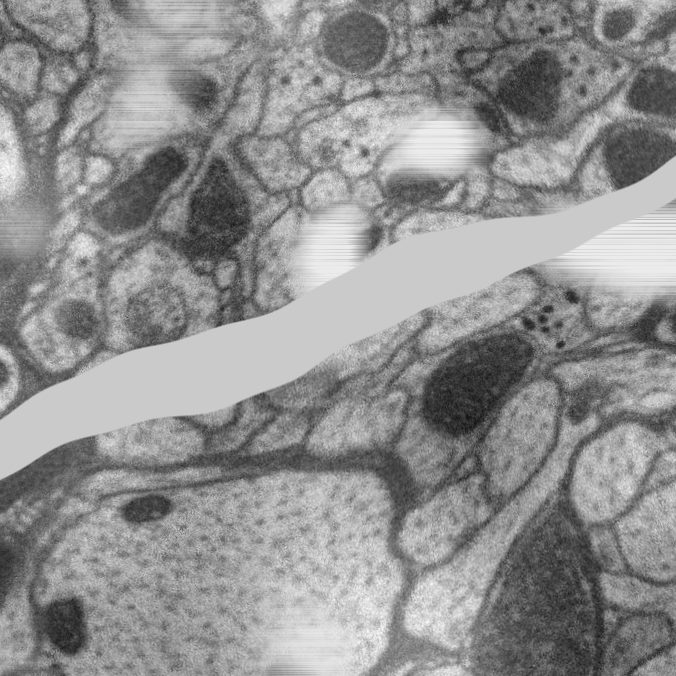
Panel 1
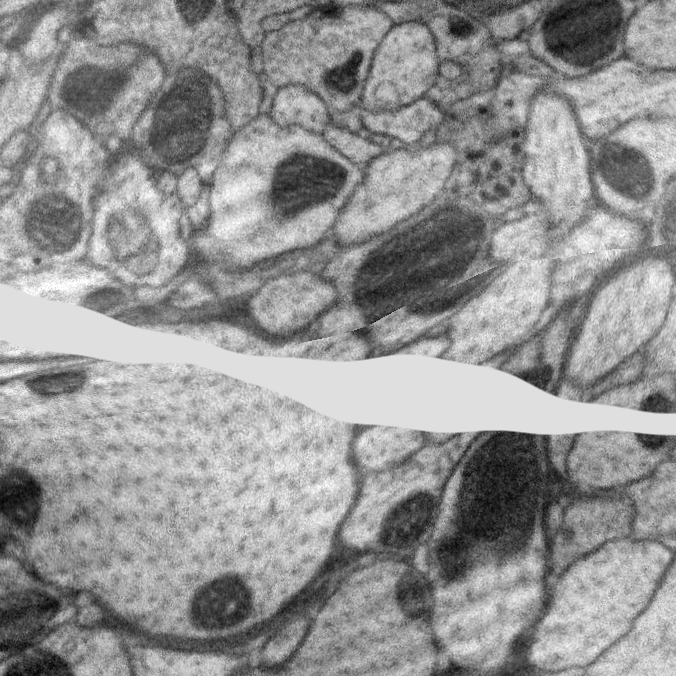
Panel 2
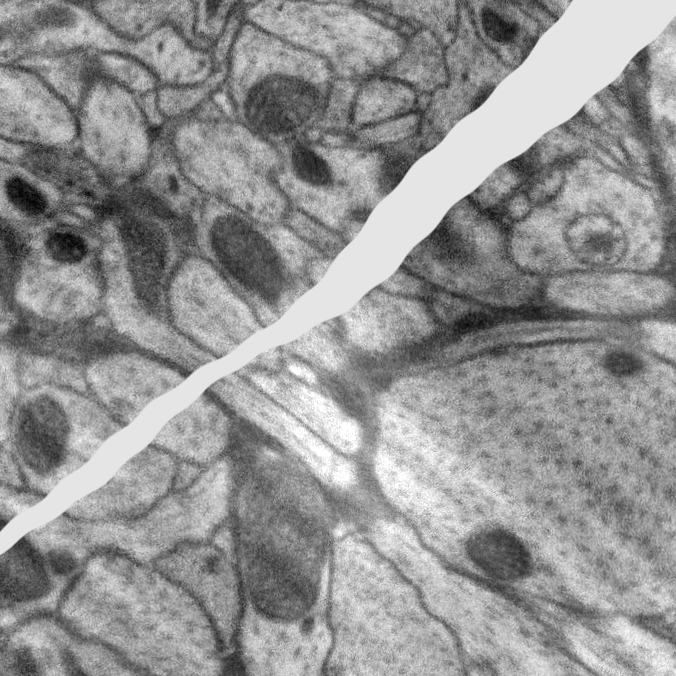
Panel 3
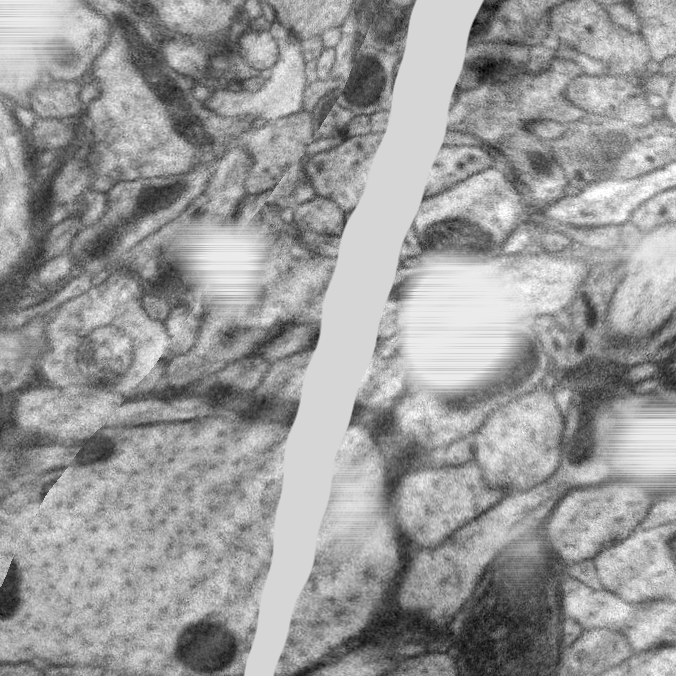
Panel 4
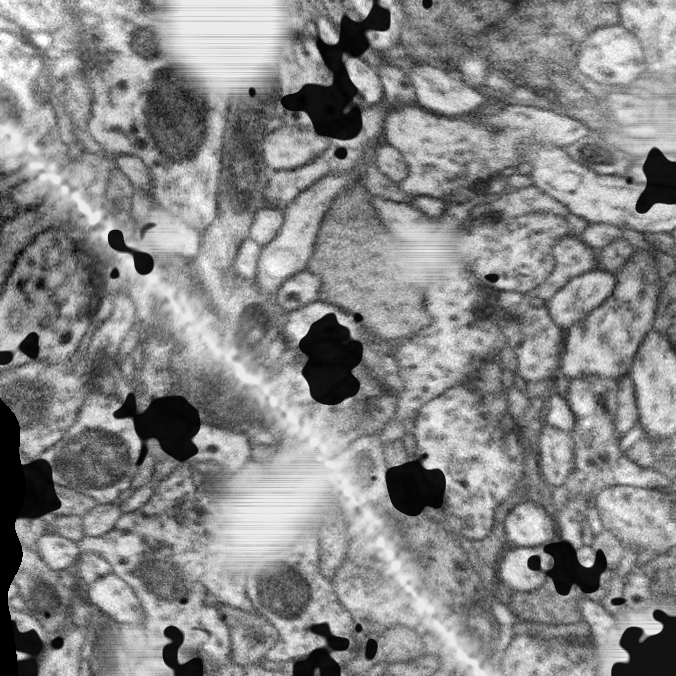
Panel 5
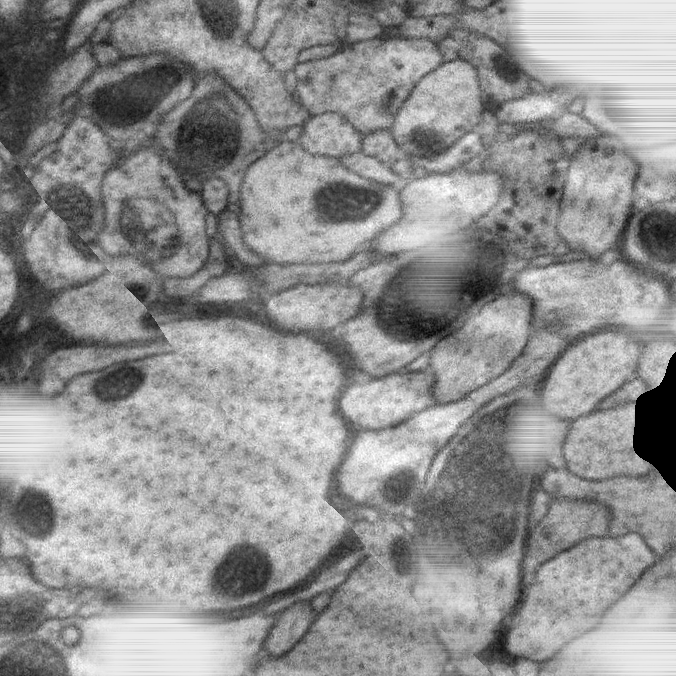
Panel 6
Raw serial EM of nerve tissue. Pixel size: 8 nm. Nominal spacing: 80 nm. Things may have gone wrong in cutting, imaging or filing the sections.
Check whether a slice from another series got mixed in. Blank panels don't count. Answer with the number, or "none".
5

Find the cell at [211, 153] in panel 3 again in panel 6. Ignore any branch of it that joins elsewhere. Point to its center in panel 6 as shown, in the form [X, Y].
[439, 205]

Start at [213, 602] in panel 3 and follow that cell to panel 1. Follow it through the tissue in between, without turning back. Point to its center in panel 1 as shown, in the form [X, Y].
[640, 637]

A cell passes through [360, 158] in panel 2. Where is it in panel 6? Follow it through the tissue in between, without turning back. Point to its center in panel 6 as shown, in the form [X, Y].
[369, 167]

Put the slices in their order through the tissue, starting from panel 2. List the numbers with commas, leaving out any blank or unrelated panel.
2, 6, 1, 4, 3

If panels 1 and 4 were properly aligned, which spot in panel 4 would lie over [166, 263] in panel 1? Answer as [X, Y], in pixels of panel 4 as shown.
[121, 306]

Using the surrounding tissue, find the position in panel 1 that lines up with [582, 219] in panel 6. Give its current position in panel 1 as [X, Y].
[604, 319]

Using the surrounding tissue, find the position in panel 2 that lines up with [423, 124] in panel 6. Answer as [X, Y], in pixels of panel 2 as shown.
[384, 89]

